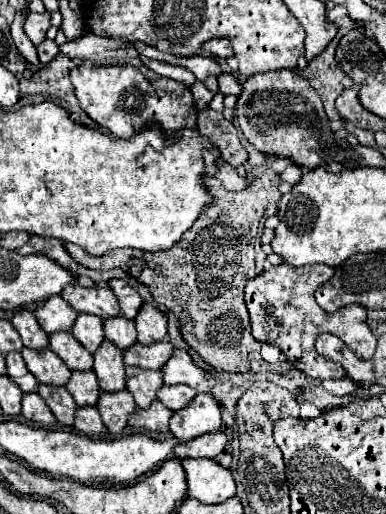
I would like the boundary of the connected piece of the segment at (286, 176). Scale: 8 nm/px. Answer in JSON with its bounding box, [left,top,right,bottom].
[280,165,302,183]

